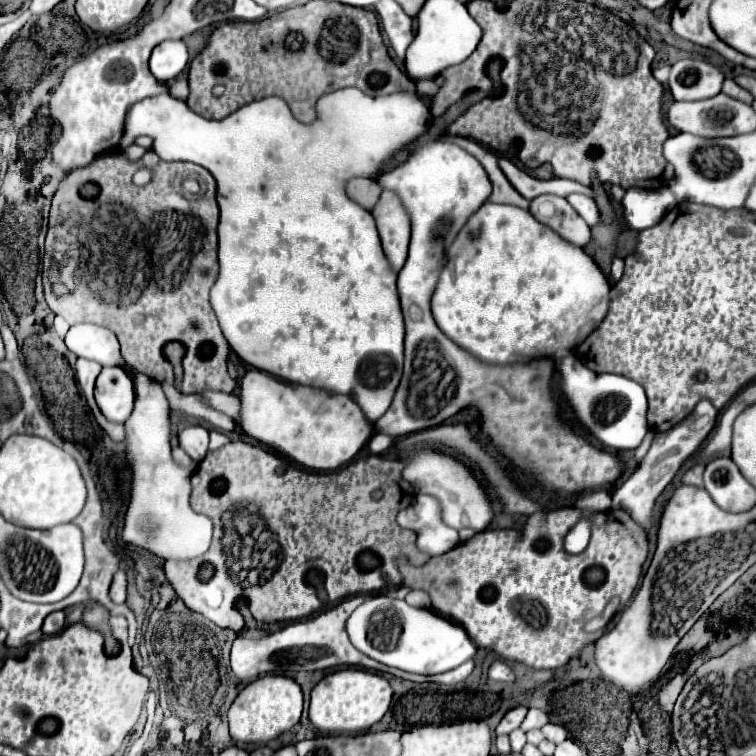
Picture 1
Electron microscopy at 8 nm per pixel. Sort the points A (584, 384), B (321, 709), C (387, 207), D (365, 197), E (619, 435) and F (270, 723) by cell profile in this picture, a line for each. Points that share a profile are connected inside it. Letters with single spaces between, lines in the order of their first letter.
A E
B
C
D
F

